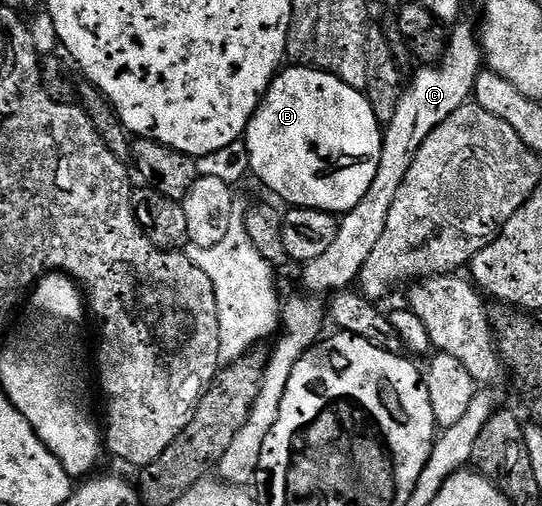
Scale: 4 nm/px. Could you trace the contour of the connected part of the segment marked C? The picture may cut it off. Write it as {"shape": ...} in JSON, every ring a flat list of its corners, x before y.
{"shape":[[458,22,448,32,444,57,432,65,418,66,413,80,410,83,408,80,401,92,399,105,395,105,395,117,384,124,379,169,375,173,375,181,371,181,371,189,363,193,363,201,359,201,355,209,340,216,334,243,319,257,315,257,315,261,304,264,305,287,313,295,293,295,282,302,277,344,273,352,268,352,253,408,239,433,235,433,235,441,231,441,227,453,223,453,223,457,215,464,216,474,224,482,244,488,256,480,263,441,267,441,267,433,271,433,275,421,279,421,279,405,283,405,287,381,291,381,291,373,298,361,322,338,321,330,327,324,326,300,321,300,317,295,328,296,332,292,352,288,358,282,367,257,371,257,371,249,375,249,375,244,383,234,387,213,391,213,391,201,395,201,395,193,399,193,399,185,403,185,403,177,407,177,407,169,411,169,411,161,415,161,419,145,423,145,423,141,427,141,432,131,443,125,443,121,447,121,455,109,470,102,475,81,483,70,483,43,478,32,476,35,472,25,465,22]]}

